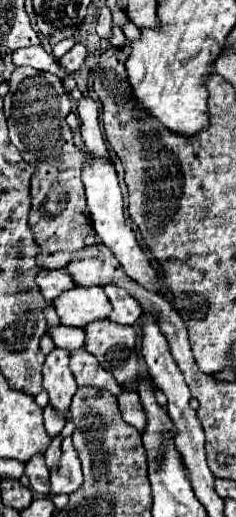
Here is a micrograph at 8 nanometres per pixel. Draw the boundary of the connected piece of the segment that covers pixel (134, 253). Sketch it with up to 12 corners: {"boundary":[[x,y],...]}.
{"boundary":[[88,153],[92,225],[138,285],[158,291],[160,277],[126,225],[118,175]]}

